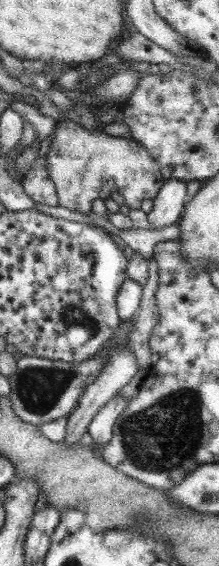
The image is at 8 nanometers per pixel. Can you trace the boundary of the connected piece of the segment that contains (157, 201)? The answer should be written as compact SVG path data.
M174 179L165 181L159 194L152 199L152 209L147 213L150 229L165 230L175 224L183 214L187 199L184 182Z

